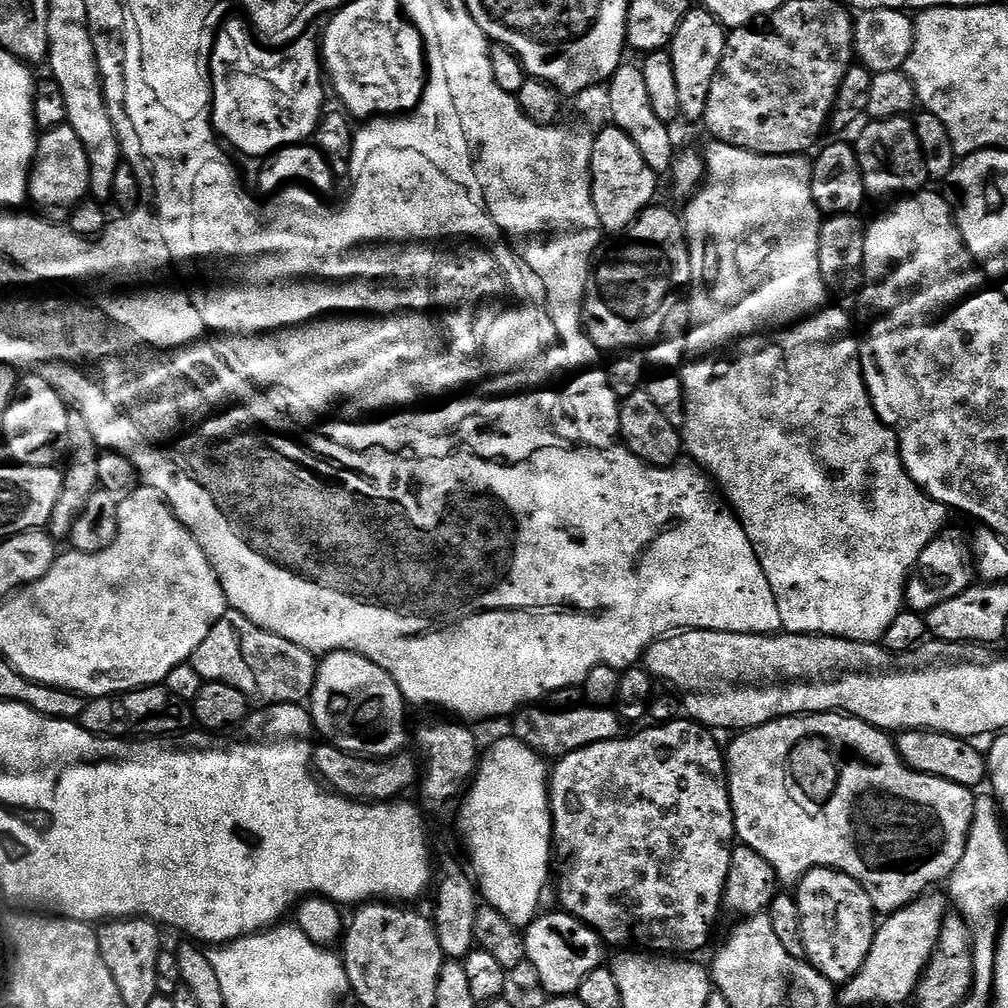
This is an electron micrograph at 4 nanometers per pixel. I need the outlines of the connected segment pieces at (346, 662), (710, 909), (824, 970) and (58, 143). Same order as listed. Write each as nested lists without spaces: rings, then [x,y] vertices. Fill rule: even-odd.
[[[330,652],[319,661],[310,715],[315,731],[341,752],[375,761],[396,756],[404,744],[404,708],[406,701],[394,678],[365,656]]]
[[[688,718],[673,720],[670,724],[648,726],[645,732],[637,736],[598,742],[594,746],[586,746],[582,750],[561,756],[555,761],[550,772],[548,797],[552,803],[552,839],[557,857],[568,860],[564,873],[560,876],[560,904],[565,912],[579,918],[583,924],[597,932],[609,949],[639,950],[644,954],[659,954],[669,958],[688,958],[691,952],[700,952],[708,944],[712,936],[712,927],[722,913],[724,903],[724,887],[730,874],[730,858],[734,847],[736,827],[732,817],[732,799],[728,793],[728,777],[726,775],[726,756],[722,744],[715,740],[713,733],[702,724]],[[596,812],[604,812],[605,820],[601,828],[596,828]]]
[[[815,868],[807,872],[800,883],[795,885],[794,895],[802,918],[802,942],[808,963],[821,972],[832,985],[843,986],[847,980],[858,974],[858,970],[862,970],[862,962],[866,962],[866,954],[870,954],[872,939],[876,937],[878,920],[875,920],[877,917],[866,890],[846,874],[832,868]]]
[[[68,123],[49,128],[39,137],[36,159],[32,161],[29,201],[48,212],[64,212],[76,207],[90,192],[90,162],[82,138]]]

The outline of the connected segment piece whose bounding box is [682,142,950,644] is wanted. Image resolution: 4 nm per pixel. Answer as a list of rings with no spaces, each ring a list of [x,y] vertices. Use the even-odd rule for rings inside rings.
[[[712,142],[709,145],[709,148],[703,149],[706,169],[704,183],[682,208],[684,234],[688,238],[692,267],[692,329],[688,335],[688,359],[682,369],[686,398],[682,444],[687,454],[689,452],[697,460],[695,463],[722,489],[723,499],[746,530],[746,538],[750,538],[754,554],[758,554],[766,582],[770,582],[770,590],[774,590],[781,629],[793,636],[841,636],[844,640],[859,644],[875,644],[883,641],[886,630],[890,630],[890,622],[894,622],[905,607],[910,573],[919,565],[926,546],[930,546],[935,536],[945,531],[944,519],[950,516],[950,512],[943,504],[931,500],[905,470],[897,433],[893,429],[891,432],[880,421],[872,405],[868,384],[864,381],[864,368],[860,365],[860,348],[848,329],[848,316],[842,309],[828,305],[830,293],[818,266],[818,234],[822,214],[812,197],[812,164],[807,160],[809,157],[804,154],[763,156],[729,144]]]

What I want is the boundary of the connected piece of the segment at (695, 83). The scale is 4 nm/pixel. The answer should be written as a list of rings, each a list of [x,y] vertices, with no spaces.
[[[696,6],[684,15],[670,45],[674,62],[674,78],[678,81],[678,98],[682,102],[681,117],[686,121],[703,121],[706,102],[710,98],[710,86],[716,77],[724,54],[728,51],[728,32],[713,12]]]

